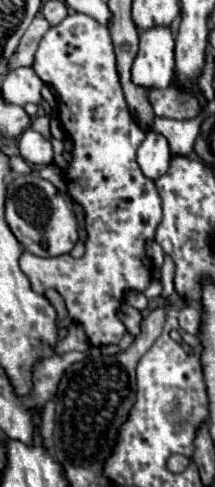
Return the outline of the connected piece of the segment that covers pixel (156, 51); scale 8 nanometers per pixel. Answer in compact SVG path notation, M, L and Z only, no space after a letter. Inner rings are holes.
M170 27L140 33L140 51L132 65L132 83L144 89L166 89L174 79L174 37Z

